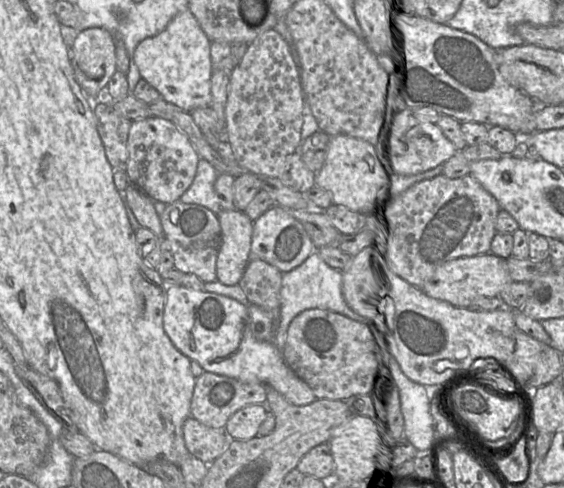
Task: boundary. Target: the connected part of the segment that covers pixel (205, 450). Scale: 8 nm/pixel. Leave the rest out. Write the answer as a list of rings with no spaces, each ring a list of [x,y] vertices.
[[[192,417],[183,424],[183,438],[189,454],[207,465],[220,457],[231,441],[225,427],[211,428]]]

